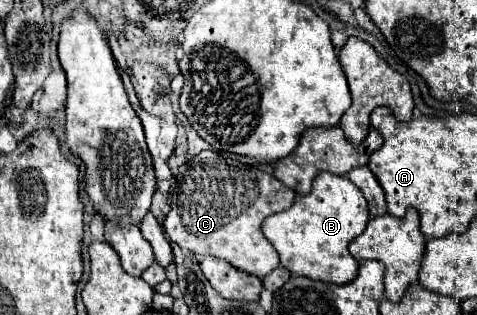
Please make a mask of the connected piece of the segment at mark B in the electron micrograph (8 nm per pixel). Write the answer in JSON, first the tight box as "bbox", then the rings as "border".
{"bbox":[263,173,369,285],"border":[[[319,173],[307,195],[301,195],[287,211],[273,213],[263,221],[263,235],[277,249],[281,265],[293,275],[343,285],[357,277],[359,261],[353,259],[347,245],[363,233],[367,221],[369,211],[359,187],[347,177]]]}

